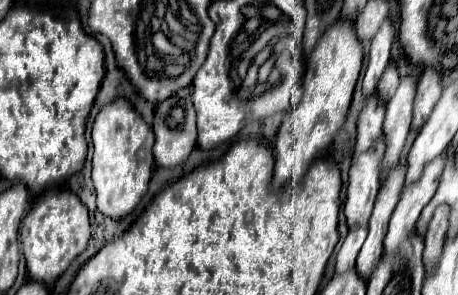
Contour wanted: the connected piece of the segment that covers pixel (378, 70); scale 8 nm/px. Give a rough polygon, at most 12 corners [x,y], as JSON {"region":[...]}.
{"region":[[387,18],[371,42],[363,76],[369,98],[389,64],[393,24]]}

